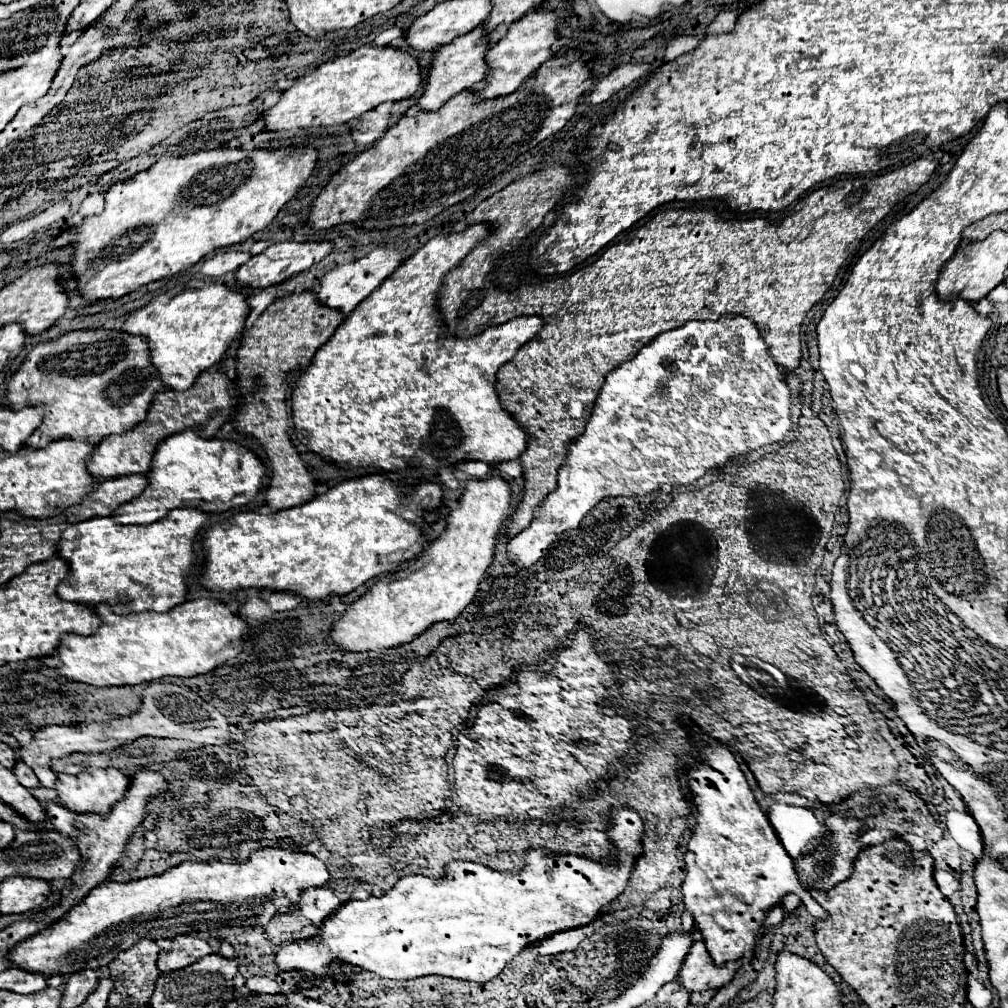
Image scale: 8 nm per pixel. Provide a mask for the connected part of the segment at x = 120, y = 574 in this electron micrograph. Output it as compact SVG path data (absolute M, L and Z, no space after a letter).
M181 508L145 526L117 526L111 516L73 524L63 530L57 544L57 556L69 564L69 576L57 584L55 594L61 600L87 606L107 602L117 616L169 612L185 602L193 540L207 518L201 510Z

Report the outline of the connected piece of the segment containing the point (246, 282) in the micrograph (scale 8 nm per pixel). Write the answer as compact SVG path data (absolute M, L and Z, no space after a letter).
M279 242L279 244L271 244L261 254L257 254L249 262L245 262L237 270L235 278L241 286L247 286L247 288L269 288L273 284L281 284L281 282L289 280L291 276L297 276L299 272L307 270L309 266L319 262L329 252L331 252L331 242L305 242L305 244Z

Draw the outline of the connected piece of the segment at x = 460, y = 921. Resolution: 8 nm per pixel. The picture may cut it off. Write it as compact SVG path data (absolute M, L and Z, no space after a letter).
M613 808L611 810L611 826L607 830L607 838L609 842L613 844L613 850L619 858L619 864L601 864L597 860L591 860L587 856L575 856L575 854L555 854L555 852L543 852L541 848L537 850L531 850L527 852L525 856L525 866L521 870L515 870L515 872L495 872L483 864L475 864L475 862L449 862L445 866L445 874L439 876L439 878L427 878L427 876L405 876L401 878L393 890L385 892L383 896L371 896L369 900L349 900L345 902L339 910L335 910L321 926L319 926L319 934L315 938L309 938L309 940L299 940L299 942L291 942L291 944L283 944L279 946L279 952L277 952L277 964L281 970L297 970L297 972L307 972L307 974L317 974L317 976L323 976L327 974L327 966L331 964L331 960L339 960L339 962L347 962L347 964L353 964L353 966L361 966L363 970L369 970L369 972L375 972L379 974L381 978L393 978L393 980L411 980L411 978L419 978L419 976L447 976L447 978L457 978L457 980L467 980L467 982L487 982L491 978L495 978L523 948L527 948L529 944L541 940L541 938L547 938L555 932L563 932L563 930L573 930L573 928L581 928L581 926L587 926L591 924L597 914L601 914L603 906L611 904L625 888L627 888L627 880L629 880L629 874L633 870L633 864L635 860L641 856L641 838L645 834L645 826L643 826L643 820L641 816L631 810L631 808Z

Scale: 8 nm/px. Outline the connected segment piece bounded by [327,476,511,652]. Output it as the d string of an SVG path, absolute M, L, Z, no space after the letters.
M491 476L487 480L469 480L465 484L465 492L459 500L459 506L449 512L445 530L427 546L427 550L405 570L395 572L391 576L379 578L367 594L347 606L347 612L337 618L327 634L327 640L341 652L385 652L389 648L397 648L401 644L411 642L419 634L423 634L429 626L443 620L455 620L465 606L473 600L481 578L493 562L497 534L501 524L509 518L511 492L509 484L501 476Z

